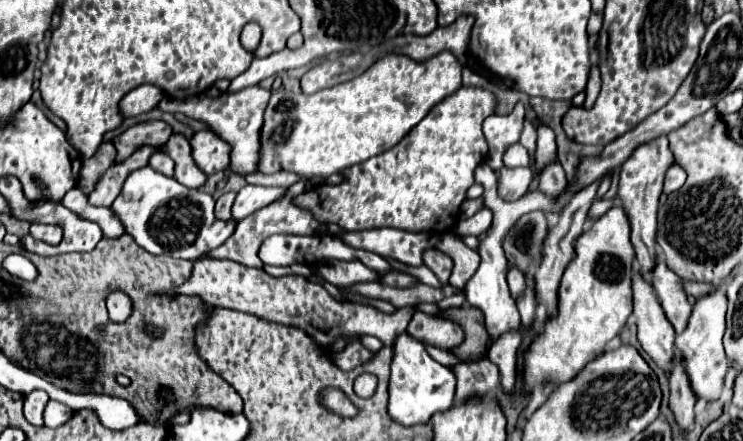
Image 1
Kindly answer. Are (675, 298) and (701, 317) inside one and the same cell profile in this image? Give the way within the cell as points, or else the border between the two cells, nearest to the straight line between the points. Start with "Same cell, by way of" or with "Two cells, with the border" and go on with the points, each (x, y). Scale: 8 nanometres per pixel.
Two cells, with the border (677, 334), (683, 333), (684, 329), (686, 329), (686, 327), (688, 326), (688, 321), (690, 320), (690, 315), (692, 314), (693, 307)

